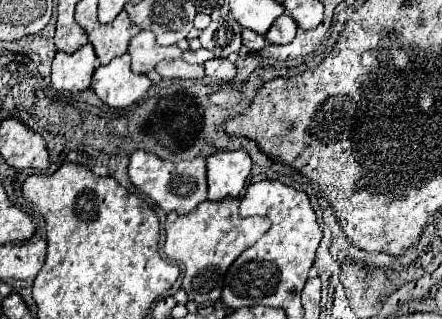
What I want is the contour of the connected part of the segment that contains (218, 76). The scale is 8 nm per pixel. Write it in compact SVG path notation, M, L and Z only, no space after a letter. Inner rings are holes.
M210 59L204 63L206 75L214 81L230 81L236 75L236 67L230 59Z

